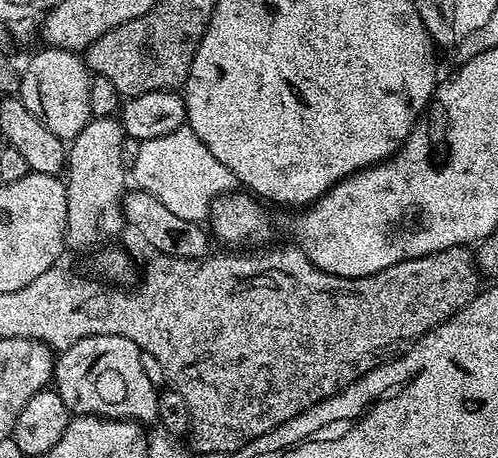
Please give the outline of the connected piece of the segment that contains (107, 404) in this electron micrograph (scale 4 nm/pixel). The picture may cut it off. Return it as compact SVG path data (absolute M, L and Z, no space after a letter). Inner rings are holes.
M93 334L56 355L51 382L63 404L67 404L70 415L96 414L98 418L153 424L158 421L159 390L143 370L141 354L139 347L123 336Z

